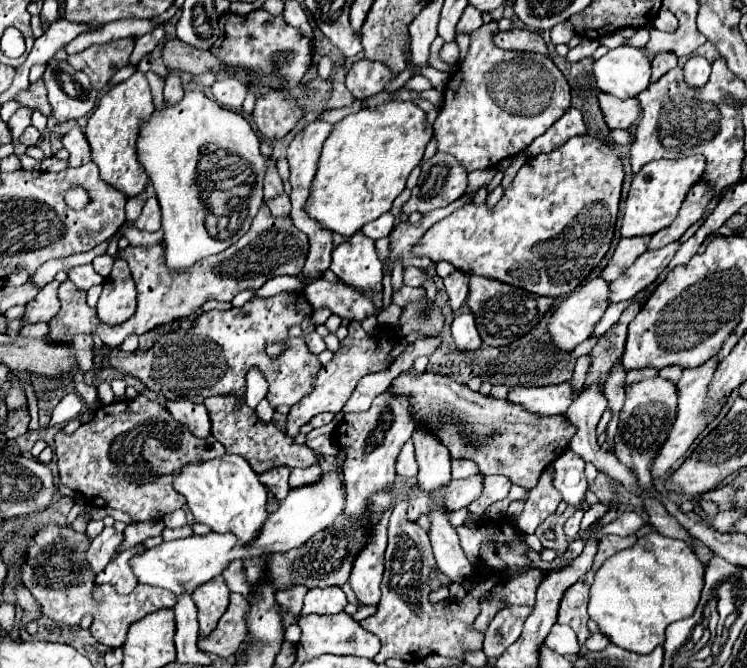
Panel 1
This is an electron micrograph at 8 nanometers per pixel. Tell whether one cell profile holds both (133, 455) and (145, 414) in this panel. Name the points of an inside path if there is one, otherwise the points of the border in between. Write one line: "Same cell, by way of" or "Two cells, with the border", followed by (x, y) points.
Same cell, by way of (143, 435)

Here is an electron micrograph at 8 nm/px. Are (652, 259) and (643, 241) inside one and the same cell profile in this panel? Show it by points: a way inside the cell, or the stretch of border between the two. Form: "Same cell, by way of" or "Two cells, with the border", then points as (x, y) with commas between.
Two cells, with the border (610, 283), (613, 283), (622, 273), (625, 273), (625, 270), (630, 268), (630, 265), (633, 265), (634, 261), (648, 249)

